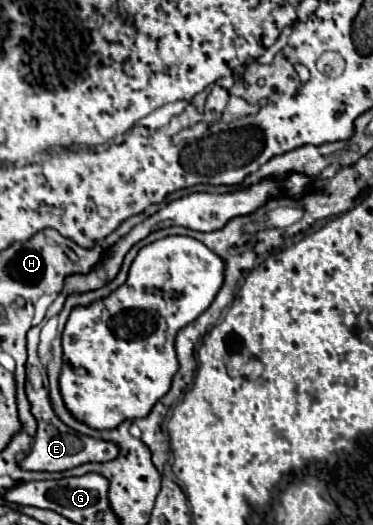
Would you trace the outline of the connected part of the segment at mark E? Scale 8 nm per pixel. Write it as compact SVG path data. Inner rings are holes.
M40 325L32 327L28 331L28 363L26 367L40 367L42 375L44 375L44 387L42 389L34 389L30 385L30 381L26 383L26 395L28 401L32 403L32 413L38 421L38 431L36 431L36 441L32 445L32 451L20 461L22 469L28 471L68 471L74 467L80 467L84 463L106 463L110 459L116 459L120 453L120 447L116 443L110 441L102 441L102 439L94 439L88 435L80 435L76 431L72 431L70 427L66 427L58 415L54 415L54 411L50 411L50 391L48 391L48 379L46 379L46 369L38 359L38 337L40 337Z

